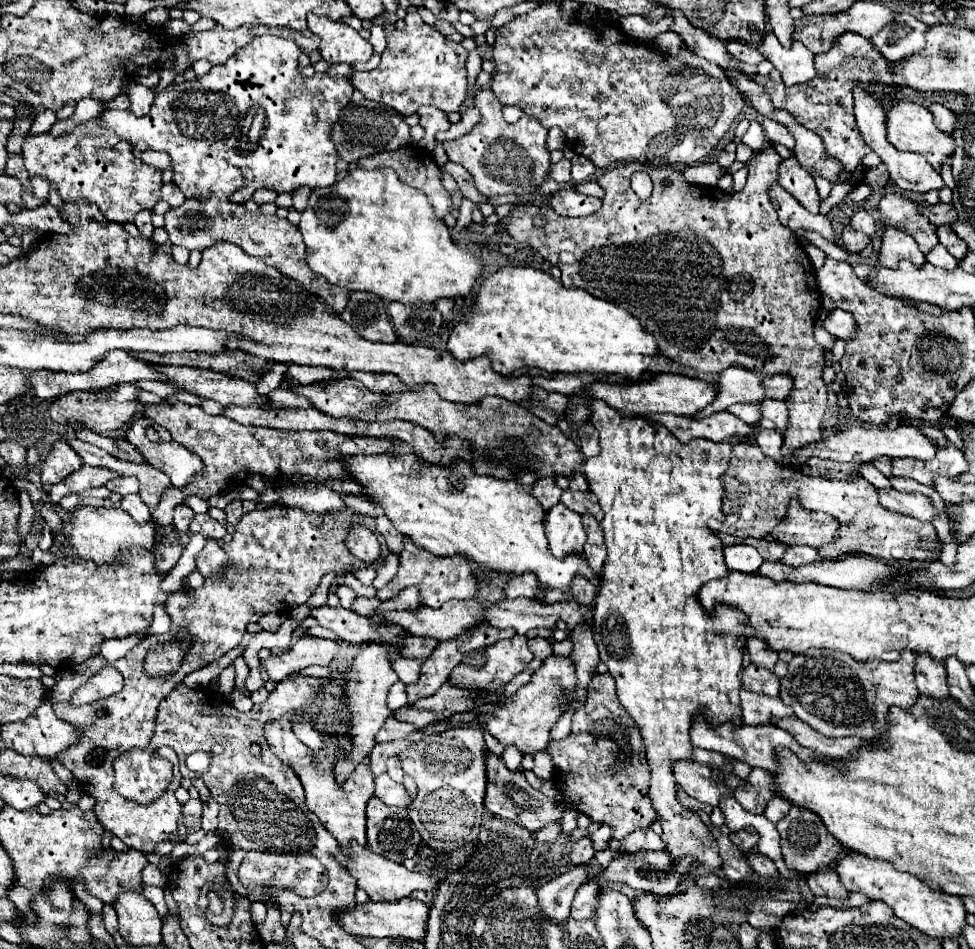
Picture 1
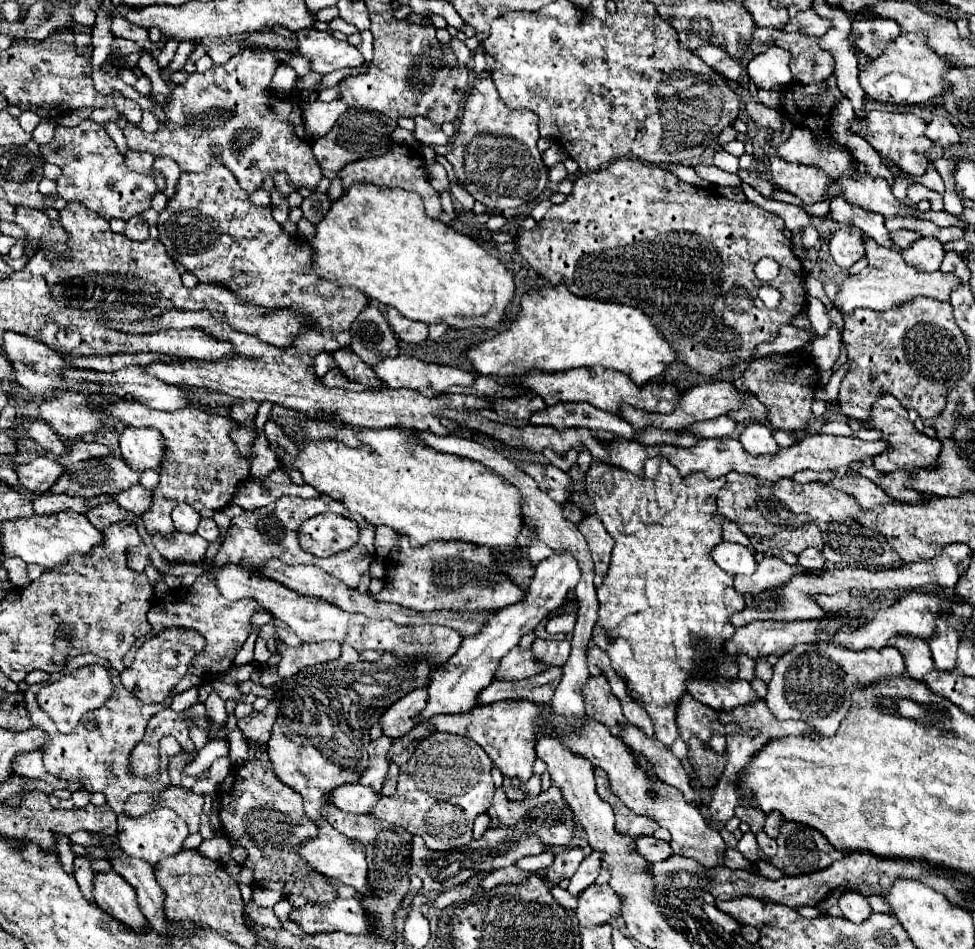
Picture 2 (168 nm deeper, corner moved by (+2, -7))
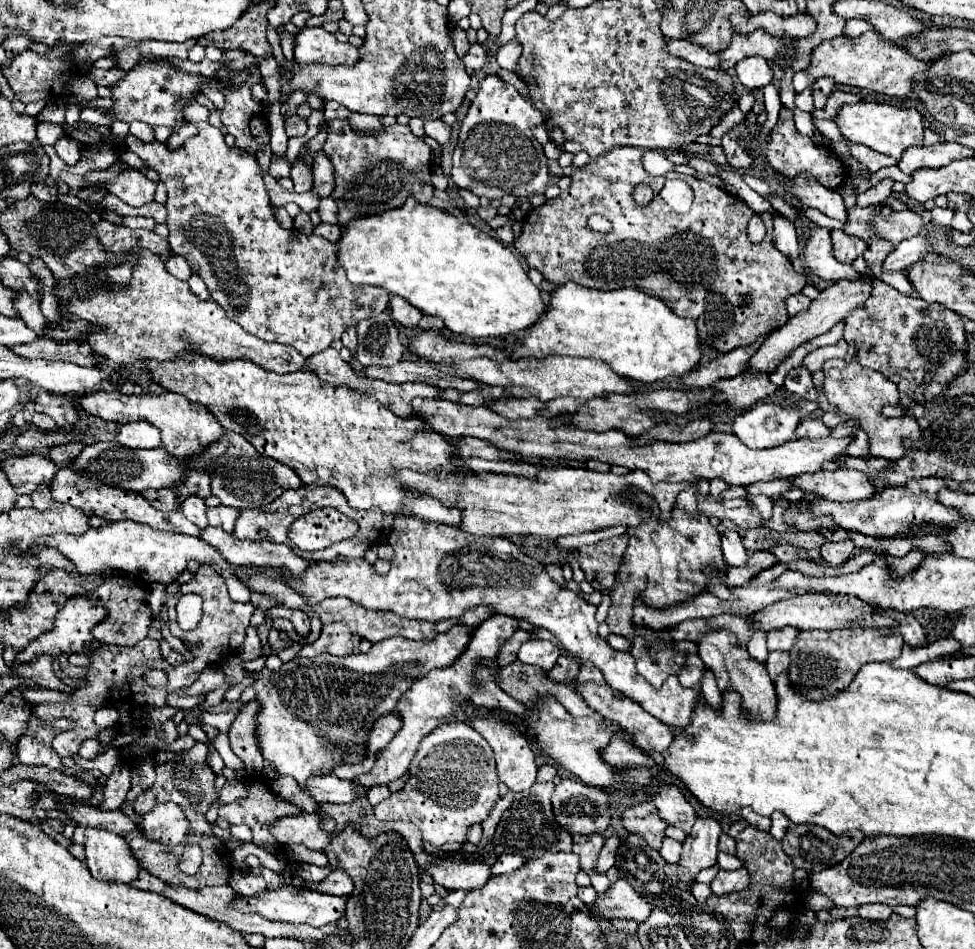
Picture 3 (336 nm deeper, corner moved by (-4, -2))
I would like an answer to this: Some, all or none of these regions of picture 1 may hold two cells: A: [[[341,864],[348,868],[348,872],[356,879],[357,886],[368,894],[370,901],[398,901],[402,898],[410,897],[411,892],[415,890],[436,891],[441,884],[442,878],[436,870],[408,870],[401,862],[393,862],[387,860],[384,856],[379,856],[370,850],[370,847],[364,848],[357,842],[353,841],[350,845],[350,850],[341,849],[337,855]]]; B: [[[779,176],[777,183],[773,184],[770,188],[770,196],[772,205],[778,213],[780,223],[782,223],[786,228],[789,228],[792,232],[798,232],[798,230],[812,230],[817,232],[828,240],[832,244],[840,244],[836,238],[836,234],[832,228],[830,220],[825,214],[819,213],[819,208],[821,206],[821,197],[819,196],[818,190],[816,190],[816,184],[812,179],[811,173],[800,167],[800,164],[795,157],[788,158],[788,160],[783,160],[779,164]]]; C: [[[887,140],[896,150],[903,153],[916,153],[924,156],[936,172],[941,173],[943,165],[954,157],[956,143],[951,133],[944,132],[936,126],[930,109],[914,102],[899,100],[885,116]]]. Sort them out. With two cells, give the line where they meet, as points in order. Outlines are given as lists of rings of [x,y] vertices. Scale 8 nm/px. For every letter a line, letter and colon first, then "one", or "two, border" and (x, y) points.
A: one
B: two, border (777, 183), (808, 212), (818, 213)
C: one

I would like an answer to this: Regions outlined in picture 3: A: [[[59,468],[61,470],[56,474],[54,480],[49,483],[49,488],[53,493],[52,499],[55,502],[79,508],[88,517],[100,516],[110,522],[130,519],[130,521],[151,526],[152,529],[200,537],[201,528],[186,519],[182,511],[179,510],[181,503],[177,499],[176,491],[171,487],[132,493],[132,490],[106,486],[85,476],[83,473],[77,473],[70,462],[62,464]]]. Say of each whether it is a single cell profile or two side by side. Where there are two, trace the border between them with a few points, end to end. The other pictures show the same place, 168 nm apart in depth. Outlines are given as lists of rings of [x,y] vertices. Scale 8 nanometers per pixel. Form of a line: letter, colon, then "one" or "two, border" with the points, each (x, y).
A: two, border (140, 493), (157, 509), (164, 511), (178, 509)

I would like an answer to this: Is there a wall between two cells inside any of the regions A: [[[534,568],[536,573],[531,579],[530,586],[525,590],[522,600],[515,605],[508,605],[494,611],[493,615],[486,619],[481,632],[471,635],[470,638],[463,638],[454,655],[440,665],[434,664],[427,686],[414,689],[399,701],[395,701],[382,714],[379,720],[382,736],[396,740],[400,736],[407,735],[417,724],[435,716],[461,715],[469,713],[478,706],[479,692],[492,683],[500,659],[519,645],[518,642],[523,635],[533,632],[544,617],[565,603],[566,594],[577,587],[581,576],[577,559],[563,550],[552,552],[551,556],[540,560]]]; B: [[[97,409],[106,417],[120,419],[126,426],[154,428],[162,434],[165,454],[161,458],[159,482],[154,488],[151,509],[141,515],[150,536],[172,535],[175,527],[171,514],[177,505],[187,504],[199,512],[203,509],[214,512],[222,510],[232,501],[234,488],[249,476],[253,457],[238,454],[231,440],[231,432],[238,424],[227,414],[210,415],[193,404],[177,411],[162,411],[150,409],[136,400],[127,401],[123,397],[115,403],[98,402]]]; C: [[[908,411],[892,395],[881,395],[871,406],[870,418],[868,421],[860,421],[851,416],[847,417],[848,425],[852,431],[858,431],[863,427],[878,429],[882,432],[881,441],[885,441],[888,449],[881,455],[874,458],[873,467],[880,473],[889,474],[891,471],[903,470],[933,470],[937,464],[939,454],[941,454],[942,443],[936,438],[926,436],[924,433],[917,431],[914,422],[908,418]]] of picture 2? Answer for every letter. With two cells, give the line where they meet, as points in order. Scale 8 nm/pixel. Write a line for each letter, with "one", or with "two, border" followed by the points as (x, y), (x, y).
A: two, border (427, 686), (427, 699), (425, 705), (416, 715), (417, 723)
B: one
C: one

